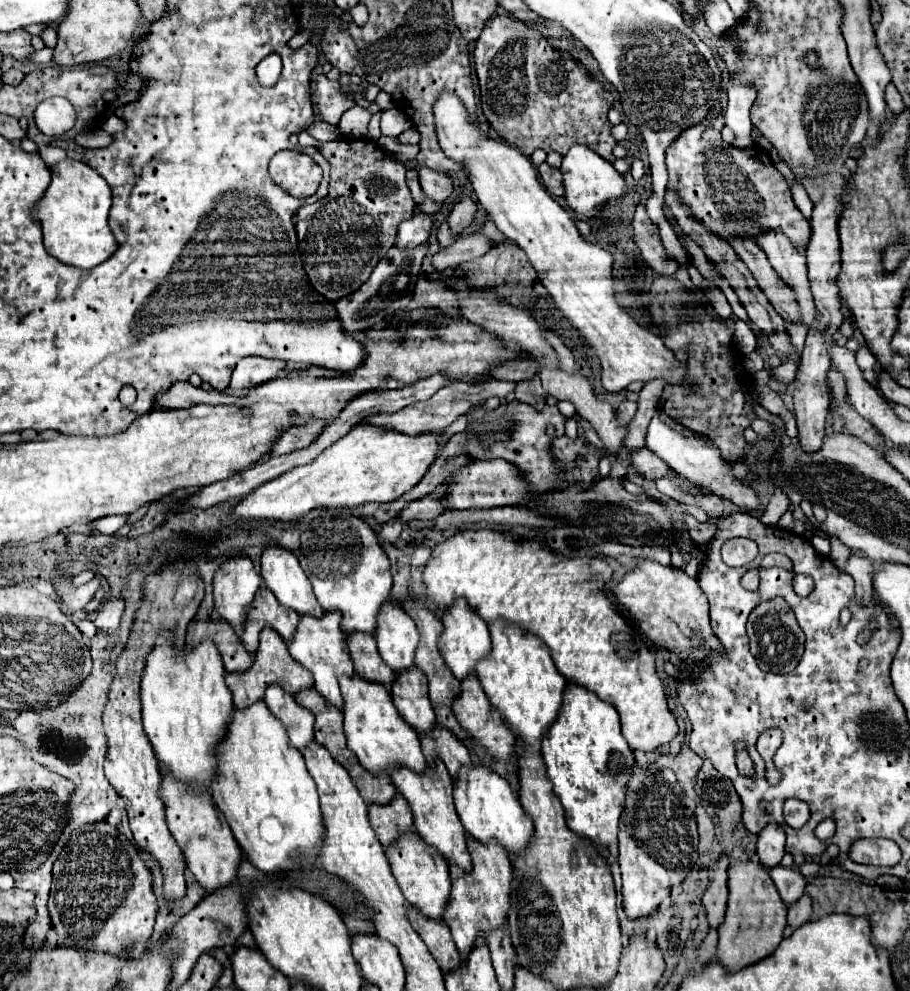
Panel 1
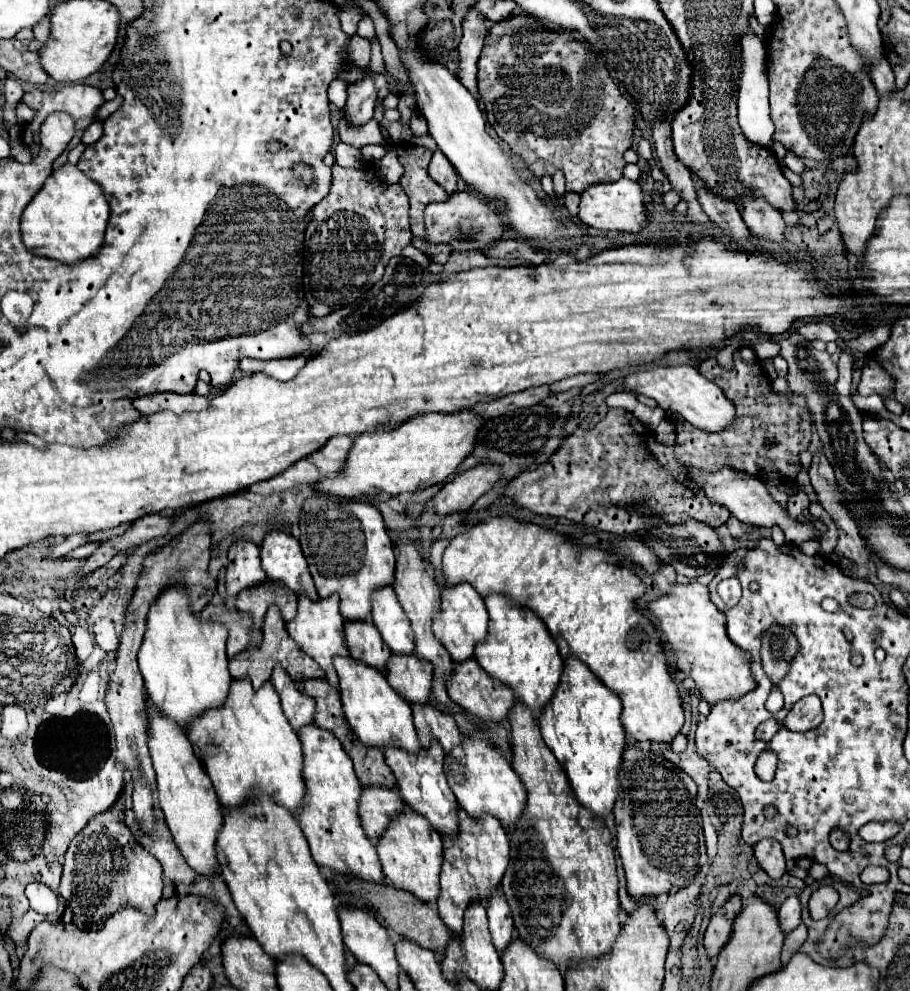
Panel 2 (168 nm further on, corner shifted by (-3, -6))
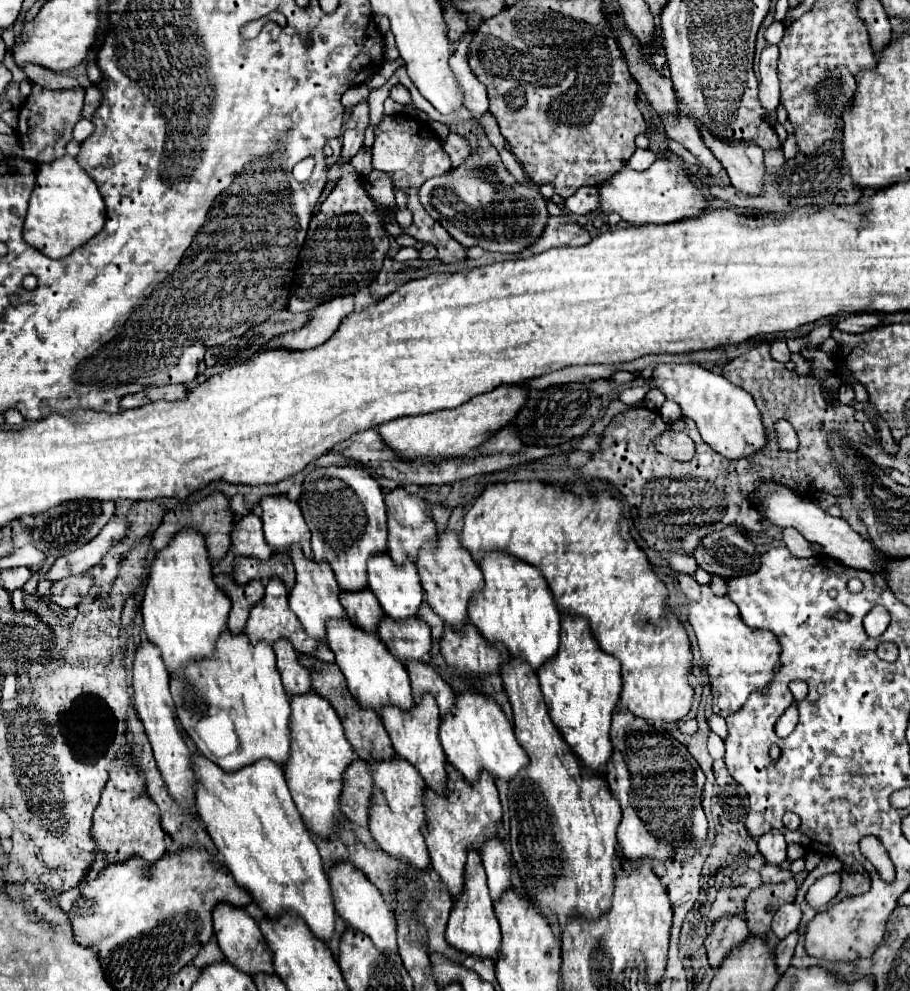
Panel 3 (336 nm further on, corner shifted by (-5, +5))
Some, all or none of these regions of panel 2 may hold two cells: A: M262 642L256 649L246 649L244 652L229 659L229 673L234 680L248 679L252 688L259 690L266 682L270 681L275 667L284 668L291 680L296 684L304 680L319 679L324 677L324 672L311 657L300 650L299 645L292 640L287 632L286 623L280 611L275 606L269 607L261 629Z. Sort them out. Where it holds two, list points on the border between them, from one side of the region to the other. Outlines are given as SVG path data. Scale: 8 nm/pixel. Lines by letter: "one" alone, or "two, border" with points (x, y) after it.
A: one

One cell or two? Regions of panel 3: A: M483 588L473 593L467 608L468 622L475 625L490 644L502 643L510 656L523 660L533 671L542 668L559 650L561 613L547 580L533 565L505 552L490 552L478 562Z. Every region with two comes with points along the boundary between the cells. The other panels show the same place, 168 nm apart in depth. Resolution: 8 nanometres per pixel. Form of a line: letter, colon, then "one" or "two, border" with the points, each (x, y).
A: one

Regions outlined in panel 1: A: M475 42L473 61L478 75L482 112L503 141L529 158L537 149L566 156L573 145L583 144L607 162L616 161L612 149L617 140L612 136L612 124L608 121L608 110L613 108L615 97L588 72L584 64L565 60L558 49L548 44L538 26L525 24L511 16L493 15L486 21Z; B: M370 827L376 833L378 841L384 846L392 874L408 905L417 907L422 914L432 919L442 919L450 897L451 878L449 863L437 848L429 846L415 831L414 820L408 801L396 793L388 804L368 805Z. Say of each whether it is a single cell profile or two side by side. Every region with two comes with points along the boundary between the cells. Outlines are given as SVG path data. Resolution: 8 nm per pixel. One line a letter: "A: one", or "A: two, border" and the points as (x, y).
A: one
B: two, border (414, 829), (412, 828), (402, 833), (385, 848)

